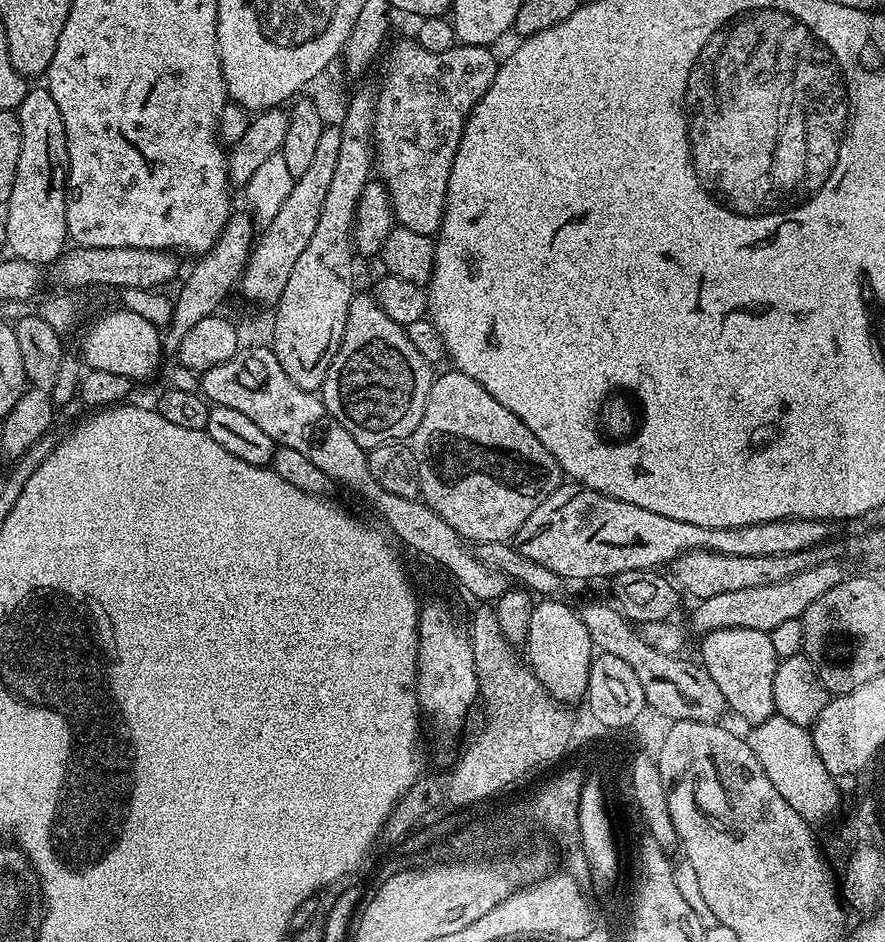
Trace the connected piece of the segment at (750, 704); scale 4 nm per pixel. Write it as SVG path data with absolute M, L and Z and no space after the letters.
M714 628L703 633L699 663L714 678L718 690L722 690L727 711L741 716L748 726L766 722L776 715L774 706L774 670L778 657L769 633L762 630L741 628Z

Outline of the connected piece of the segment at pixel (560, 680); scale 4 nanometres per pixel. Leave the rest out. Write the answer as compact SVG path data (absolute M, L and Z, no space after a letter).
M544 598L533 607L526 641L526 660L532 666L532 673L555 700L565 706L576 706L588 694L594 649L579 611L562 601L560 598Z

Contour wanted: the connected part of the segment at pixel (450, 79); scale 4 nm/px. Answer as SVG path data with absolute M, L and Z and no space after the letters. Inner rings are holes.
M412 38L400 40L390 48L387 49L388 65L384 68L384 81L376 92L374 172L388 189L395 223L418 234L435 237L444 217L450 170L454 166L454 154L458 154L464 123L468 121L477 100L494 82L498 56L496 60L491 47L469 44L460 44L445 54L434 54L430 50L422 50L422 46Z

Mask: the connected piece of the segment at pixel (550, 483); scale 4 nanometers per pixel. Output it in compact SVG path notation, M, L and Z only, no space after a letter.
M459 370L451 371L444 372L441 376L439 373L433 379L430 394L426 398L426 410L422 410L422 422L418 422L418 426L410 438L414 462L418 466L419 499L428 504L430 510L434 510L434 514L438 514L438 518L442 518L448 525L454 526L456 533L463 536L465 541L476 544L511 541L518 534L518 530L522 530L522 522L526 522L526 518L530 518L530 514L534 514L534 510L538 510L538 506L542 506L542 502L546 502L546 498L550 498L550 494L554 494L554 490L560 487L562 483L560 467L554 454L550 454L550 450L546 450L546 446L542 446L542 442L538 442L538 438L534 438L534 434L528 429L526 422L522 422L522 418L510 414L510 410L506 410L506 406L502 406L502 402L498 402L498 398L494 398L494 394L490 394L478 382L474 382L474 378L470 378Z

